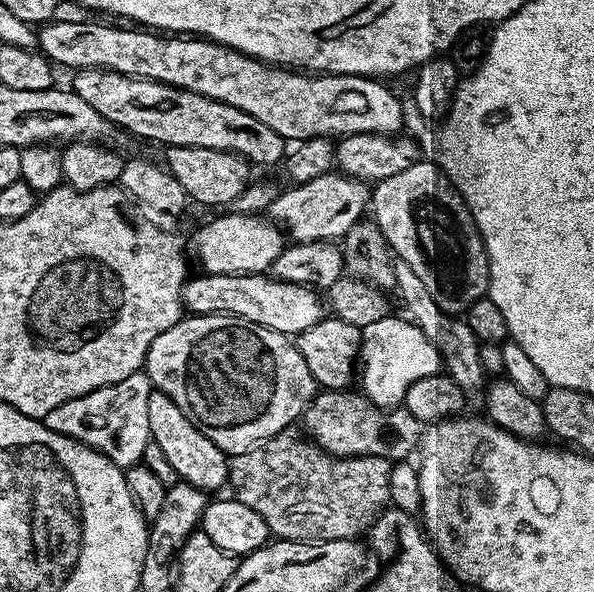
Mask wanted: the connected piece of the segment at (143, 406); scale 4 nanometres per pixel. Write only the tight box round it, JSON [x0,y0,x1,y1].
[44,371,152,470]

